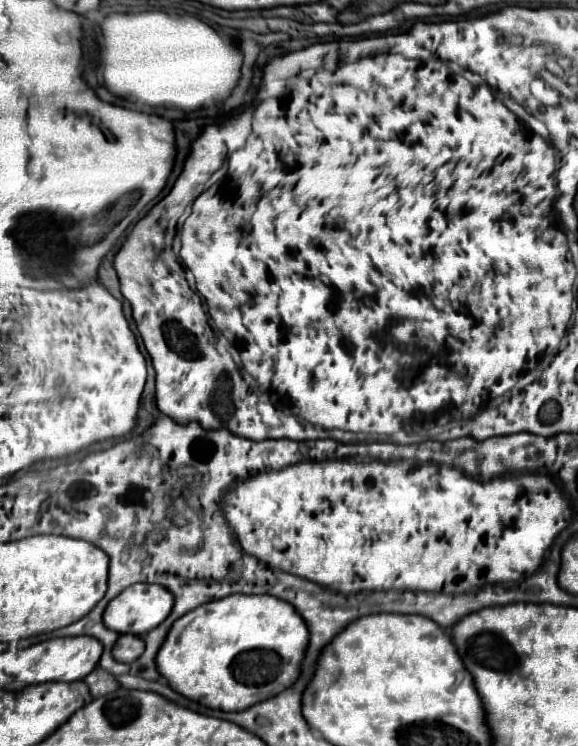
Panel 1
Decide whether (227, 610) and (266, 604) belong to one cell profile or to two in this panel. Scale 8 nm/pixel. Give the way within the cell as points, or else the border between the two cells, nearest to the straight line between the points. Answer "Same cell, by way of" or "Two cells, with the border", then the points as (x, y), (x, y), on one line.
Same cell, by way of (226, 604)

